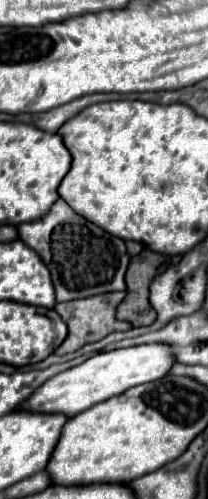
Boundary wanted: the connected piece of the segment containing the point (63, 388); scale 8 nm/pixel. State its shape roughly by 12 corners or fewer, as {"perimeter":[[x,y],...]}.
{"perimeter":[[160,343],[96,353],[22,407],[74,417],[168,375]]}

